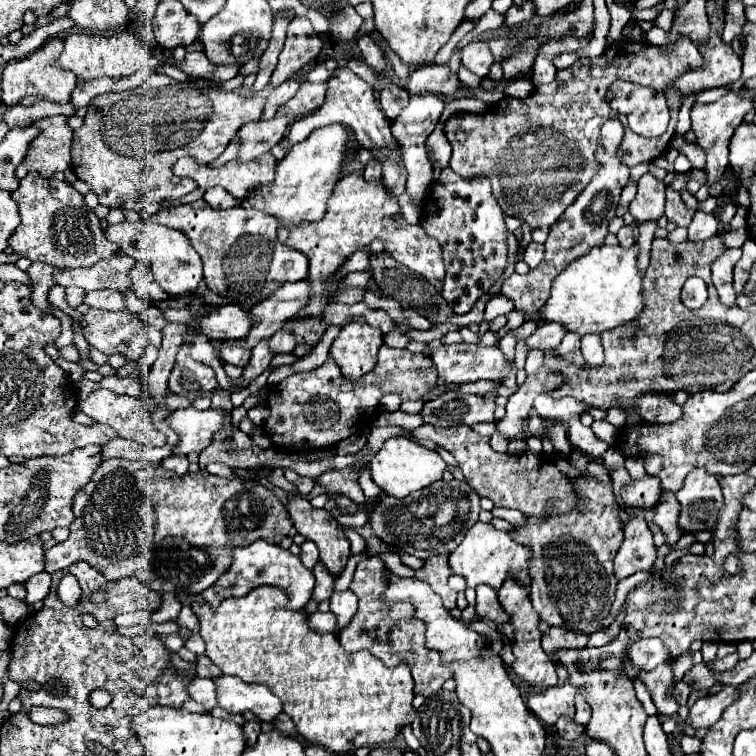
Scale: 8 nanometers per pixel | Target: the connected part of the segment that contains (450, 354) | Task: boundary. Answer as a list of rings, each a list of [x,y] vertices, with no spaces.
[[[449,344],[431,352],[439,380],[449,384],[477,382],[477,380],[505,380],[505,356],[497,346],[477,344]]]

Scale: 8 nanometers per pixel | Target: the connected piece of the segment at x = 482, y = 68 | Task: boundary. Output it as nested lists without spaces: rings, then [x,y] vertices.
[[[471,42],[461,50],[461,64],[479,78],[485,78],[493,64],[493,54],[485,42]]]

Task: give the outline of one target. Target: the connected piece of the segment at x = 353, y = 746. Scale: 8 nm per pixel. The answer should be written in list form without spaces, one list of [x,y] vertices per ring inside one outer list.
[[[257,586],[253,590],[249,590],[249,594],[241,596],[241,598],[225,598],[217,608],[209,606],[209,604],[193,604],[193,612],[197,614],[199,618],[199,624],[201,624],[201,638],[205,640],[207,644],[207,652],[205,656],[209,656],[221,670],[223,674],[231,674],[231,676],[237,676],[245,682],[253,682],[253,684],[265,684],[269,686],[269,690],[279,696],[283,700],[283,710],[291,716],[291,720],[295,722],[297,726],[297,732],[309,740],[311,744],[319,744],[319,746],[325,746],[327,750],[333,750],[333,752],[349,752],[349,750],[357,750],[361,746],[375,746],[375,744],[381,744],[381,742],[389,742],[395,738],[395,734],[399,732],[399,728],[407,726],[409,722],[413,722],[415,718],[415,712],[413,712],[413,706],[411,706],[411,700],[413,700],[413,678],[411,678],[411,670],[409,670],[409,664],[407,662],[401,662],[397,666],[385,666],[385,662],[377,656],[373,656],[371,652],[347,652],[335,634],[319,634],[319,632],[313,632],[309,628],[309,622],[307,622],[307,616],[299,610],[291,610],[287,608],[289,604],[289,596],[285,590],[277,588],[277,586]]]

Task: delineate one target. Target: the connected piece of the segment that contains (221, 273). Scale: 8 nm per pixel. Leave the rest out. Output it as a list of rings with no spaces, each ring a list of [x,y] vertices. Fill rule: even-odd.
[[[197,200],[191,204],[159,210],[151,216],[151,222],[173,226],[189,234],[193,248],[201,254],[205,282],[213,292],[229,294],[229,288],[237,290],[239,284],[245,286],[251,282],[261,282],[271,292],[285,282],[307,278],[309,262],[305,254],[279,242],[275,234],[277,218],[267,212],[259,212],[257,208],[235,206],[227,210],[215,210],[205,200]]]

